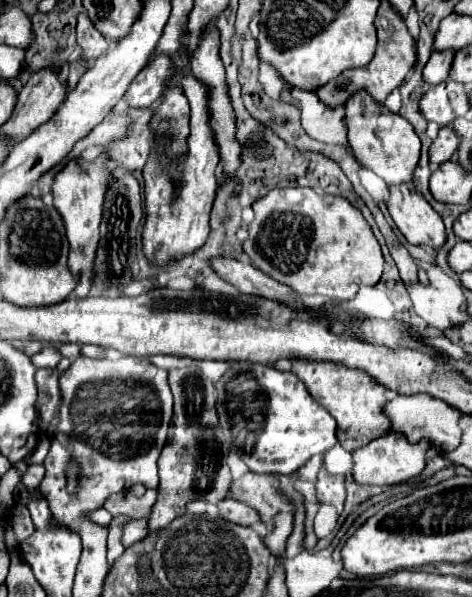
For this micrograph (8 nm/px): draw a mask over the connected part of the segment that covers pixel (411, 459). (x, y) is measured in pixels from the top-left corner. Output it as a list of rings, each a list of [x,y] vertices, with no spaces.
[[[388,431],[386,435],[370,441],[368,445],[364,445],[362,449],[356,449],[352,453],[352,461],[354,461],[354,481],[362,483],[362,485],[396,485],[396,483],[404,483],[416,475],[420,475],[426,467],[426,451],[432,449],[432,445],[428,441],[420,441],[410,445],[406,441],[406,437],[402,437],[400,433]]]

